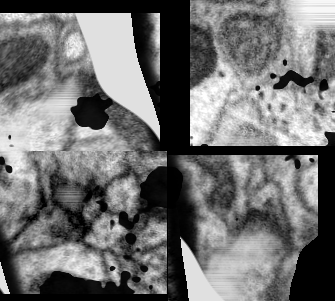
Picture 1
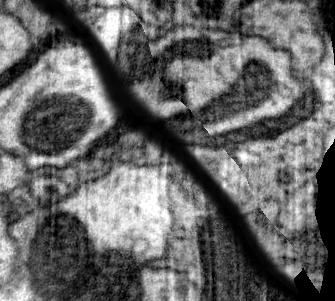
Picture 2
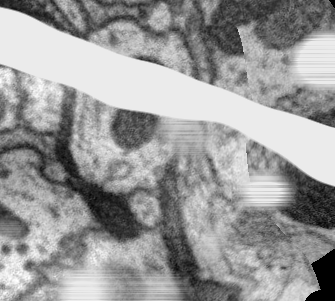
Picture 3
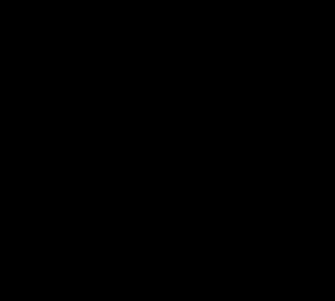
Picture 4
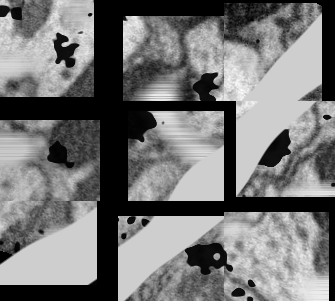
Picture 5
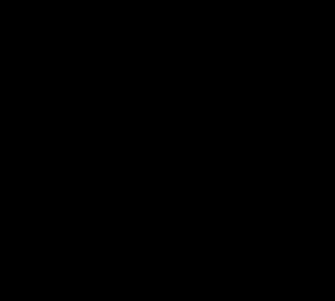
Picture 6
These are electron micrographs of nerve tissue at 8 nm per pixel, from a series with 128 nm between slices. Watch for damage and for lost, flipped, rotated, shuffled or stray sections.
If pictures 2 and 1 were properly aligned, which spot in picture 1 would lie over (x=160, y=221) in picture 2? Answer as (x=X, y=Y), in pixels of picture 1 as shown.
(x=207, y=0)

